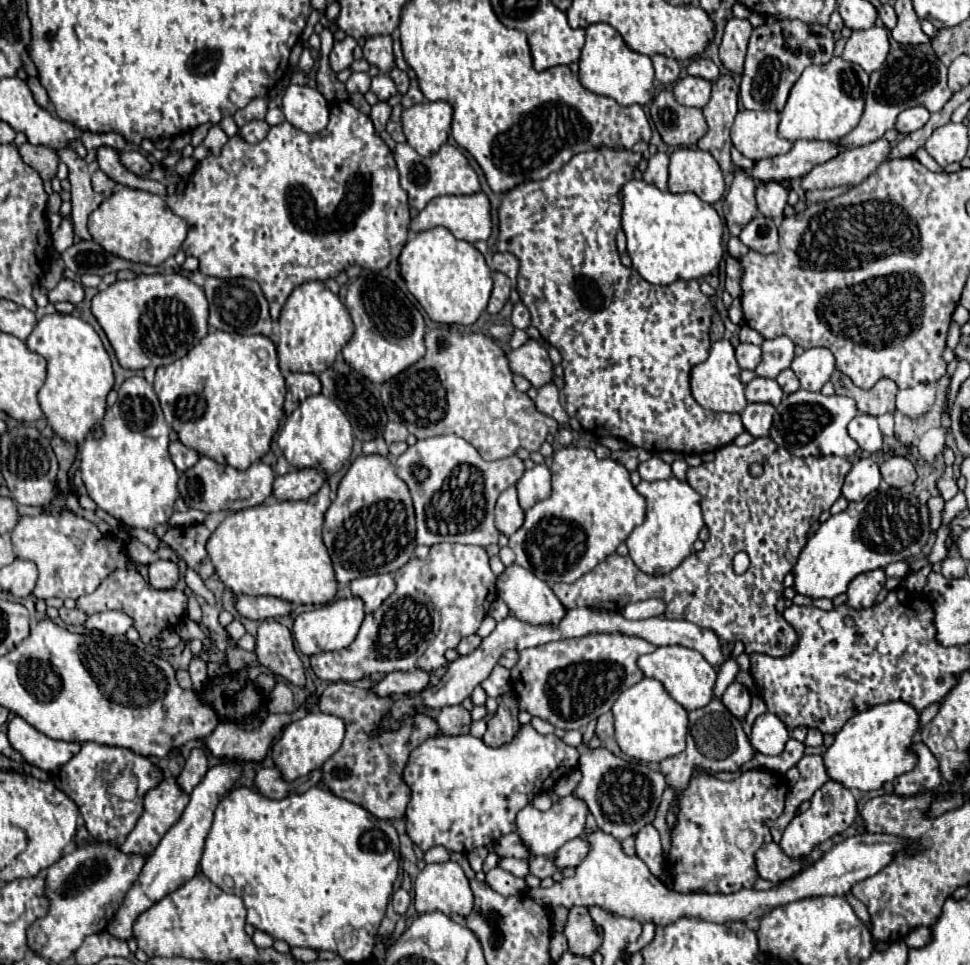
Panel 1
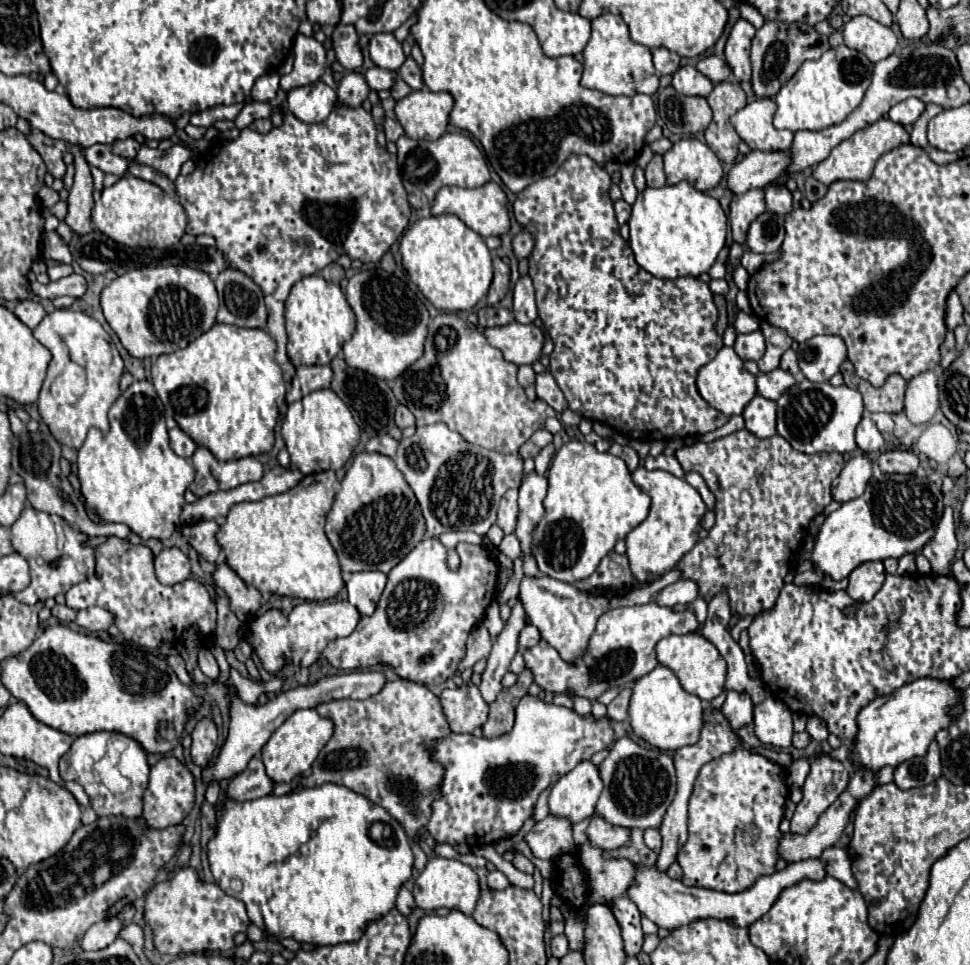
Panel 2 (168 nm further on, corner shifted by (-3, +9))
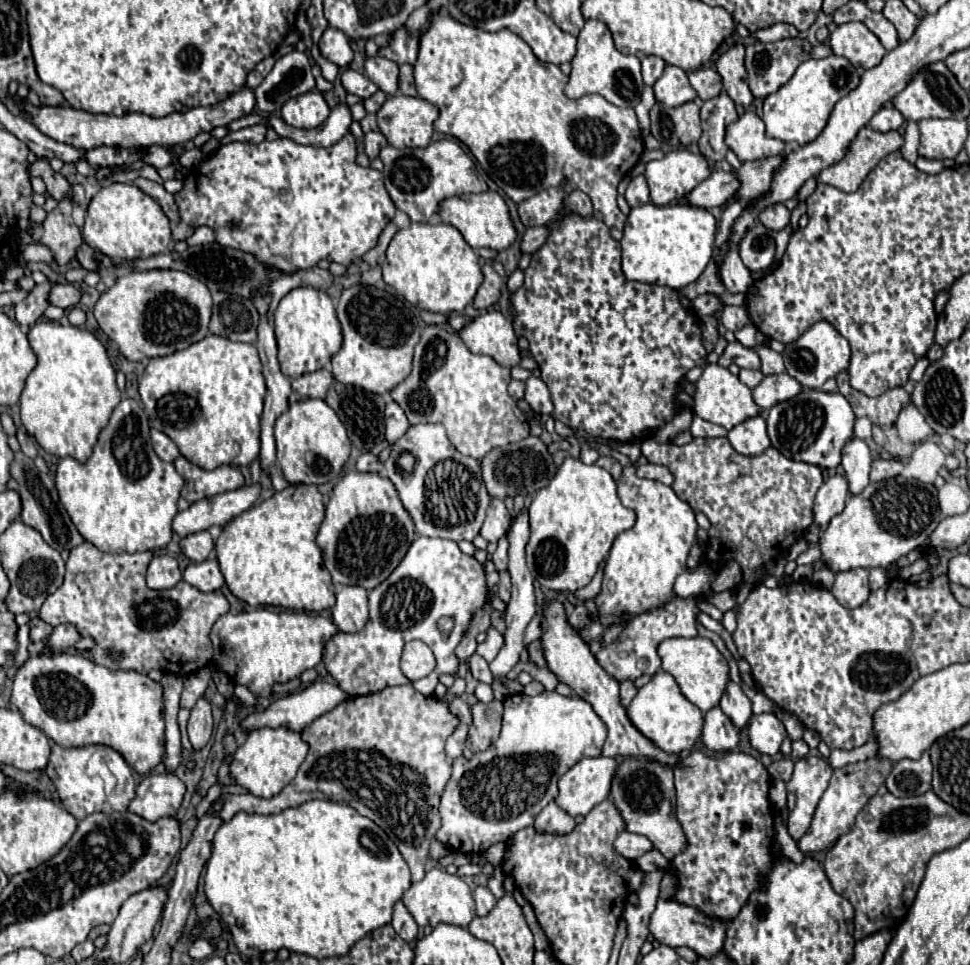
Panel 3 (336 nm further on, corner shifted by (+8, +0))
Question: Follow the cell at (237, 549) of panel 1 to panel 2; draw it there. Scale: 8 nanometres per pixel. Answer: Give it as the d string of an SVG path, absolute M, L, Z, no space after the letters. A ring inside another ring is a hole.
M334 470L318 472L304 476L294 488L266 496L258 502L242 502L232 506L228 512L226 524L220 526L216 536L218 544L226 554L226 564L250 586L260 590L262 594L278 594L302 600L332 600L344 588L344 580L340 576L340 564L334 548L330 546L324 534L324 520L332 508L332 502L340 489Z

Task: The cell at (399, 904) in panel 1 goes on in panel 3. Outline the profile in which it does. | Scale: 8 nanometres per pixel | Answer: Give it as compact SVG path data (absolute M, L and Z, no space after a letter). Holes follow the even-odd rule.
M397 901L395 907L393 907L393 921L391 921L393 929L397 931L397 935L405 941L415 941L417 939L417 933L419 933L419 927L415 923L415 919L411 917L411 913L407 911L407 907Z

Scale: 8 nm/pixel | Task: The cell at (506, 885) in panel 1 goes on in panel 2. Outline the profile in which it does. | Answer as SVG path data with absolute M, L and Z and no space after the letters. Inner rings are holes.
M494 870L494 872L488 874L488 888L490 890L504 890L508 886L510 886L510 882L508 882L508 878L500 870Z

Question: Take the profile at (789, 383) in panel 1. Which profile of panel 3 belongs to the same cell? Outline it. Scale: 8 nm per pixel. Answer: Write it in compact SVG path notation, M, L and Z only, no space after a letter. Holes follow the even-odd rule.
M761 345L757 349L757 353L761 357L761 371L763 371L763 375L775 375L775 373L783 373L785 371L783 357L777 351L773 351L771 347Z

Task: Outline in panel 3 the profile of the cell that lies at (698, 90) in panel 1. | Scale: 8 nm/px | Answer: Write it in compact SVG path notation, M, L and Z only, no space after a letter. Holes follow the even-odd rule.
M667 65L661 79L653 85L655 97L659 103L665 103L667 107L679 107L681 103L689 103L697 99L697 93L689 85L689 79L683 69Z

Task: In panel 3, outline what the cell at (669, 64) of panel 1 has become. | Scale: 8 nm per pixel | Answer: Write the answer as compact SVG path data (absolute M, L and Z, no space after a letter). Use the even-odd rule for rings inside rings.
M651 55L651 57L645 57L641 61L641 65L643 65L643 81L645 81L645 85L655 85L655 81L663 75L665 61Z

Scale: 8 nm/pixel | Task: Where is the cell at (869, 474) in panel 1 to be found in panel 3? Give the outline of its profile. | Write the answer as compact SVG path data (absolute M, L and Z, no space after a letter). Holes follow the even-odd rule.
M833 475L829 477L817 491L815 497L815 523L825 529L829 525L829 519L839 515L845 507L845 499L849 497L849 483L845 475Z

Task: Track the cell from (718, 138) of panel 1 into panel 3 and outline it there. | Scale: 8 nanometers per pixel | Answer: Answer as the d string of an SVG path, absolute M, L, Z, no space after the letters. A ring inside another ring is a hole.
M725 91L703 103L701 107L703 135L699 139L699 151L709 161L725 159L725 153L729 151L729 147L725 145L725 127L735 119L737 119L735 103Z

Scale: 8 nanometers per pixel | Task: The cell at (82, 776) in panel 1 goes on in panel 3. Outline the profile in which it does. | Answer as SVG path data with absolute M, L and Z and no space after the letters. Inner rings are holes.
M51 741L51 759L47 765L47 775L53 781L57 793L59 793L59 801L61 805L77 819L85 819L91 813L113 813L113 811L127 811L129 801L135 795L135 779L129 777L129 783L117 783L117 787L107 793L105 791L105 781L101 777L89 777L85 773L87 769L87 761L91 759L91 755L97 751L97 745L85 745L85 747L61 747L57 743Z

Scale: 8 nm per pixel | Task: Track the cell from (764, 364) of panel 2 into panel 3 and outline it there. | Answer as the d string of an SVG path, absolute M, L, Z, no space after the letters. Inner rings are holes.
M741 369L741 373L739 373L739 379L747 385L747 387L755 387L755 385L759 385L759 381L763 379L763 373L761 371L753 371L753 369Z

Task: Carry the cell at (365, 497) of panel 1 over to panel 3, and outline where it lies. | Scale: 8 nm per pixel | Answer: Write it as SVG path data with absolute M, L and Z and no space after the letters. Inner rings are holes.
M347 471L329 497L317 545L323 551L323 561L331 571L333 583L359 585L369 591L391 575L413 539L413 521L397 497L393 483L387 477L379 477L379 473Z

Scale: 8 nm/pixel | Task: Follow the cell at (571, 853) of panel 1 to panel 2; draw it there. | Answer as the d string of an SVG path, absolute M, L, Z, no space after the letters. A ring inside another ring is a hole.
M598 814L592 816L590 826L586 830L592 844L596 844L604 850L616 850L616 848L628 846L630 844L630 832L632 830L624 830L622 826L612 826L612 824L604 822L604 818L600 818Z

